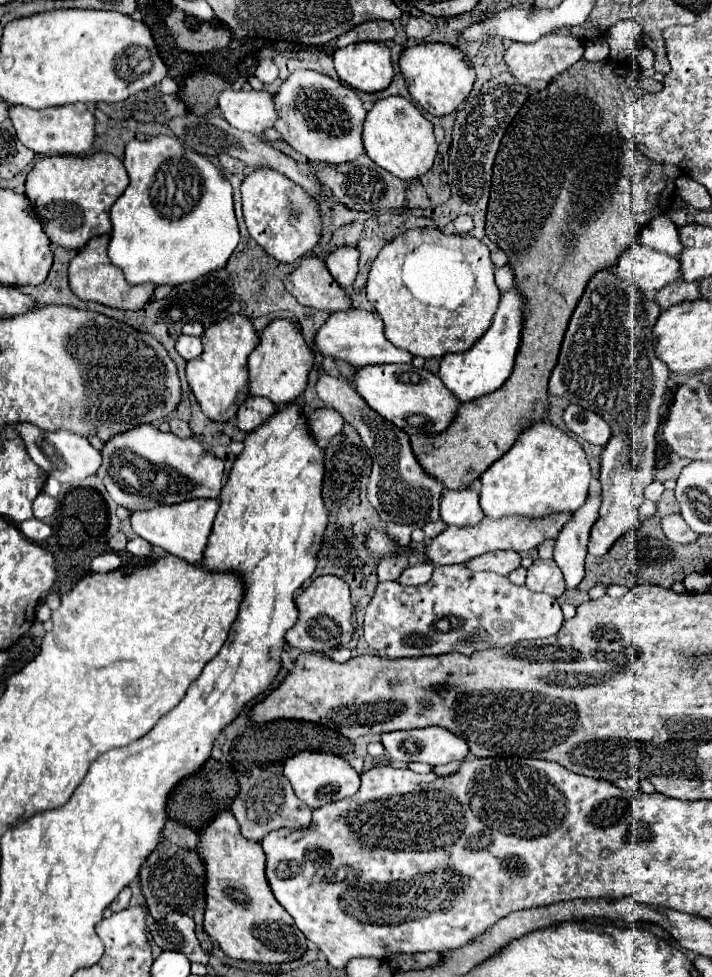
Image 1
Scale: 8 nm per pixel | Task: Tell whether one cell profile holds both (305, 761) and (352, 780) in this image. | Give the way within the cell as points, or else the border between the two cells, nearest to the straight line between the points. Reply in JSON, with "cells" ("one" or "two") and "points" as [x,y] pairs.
{"cells":"one","points":[[314,774]]}

